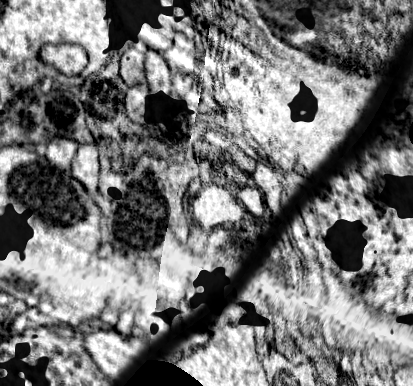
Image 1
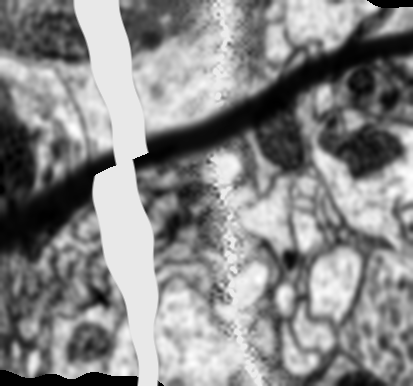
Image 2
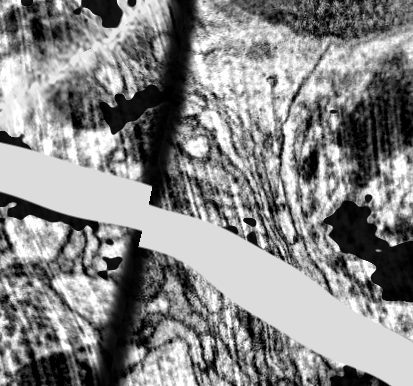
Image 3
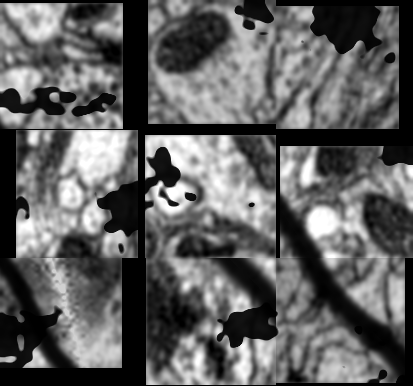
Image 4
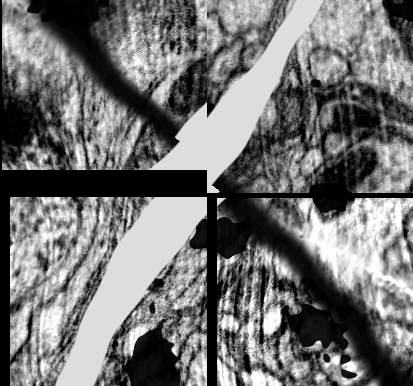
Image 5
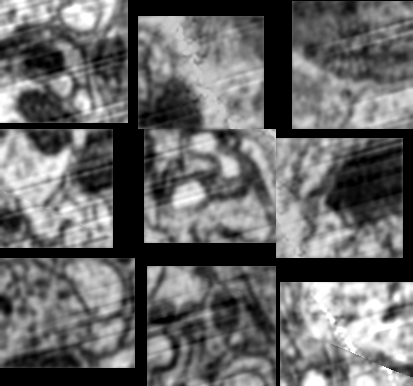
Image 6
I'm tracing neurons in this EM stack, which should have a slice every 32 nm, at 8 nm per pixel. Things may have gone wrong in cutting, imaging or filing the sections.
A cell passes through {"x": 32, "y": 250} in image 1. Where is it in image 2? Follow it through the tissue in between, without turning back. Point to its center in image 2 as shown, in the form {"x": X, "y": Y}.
{"x": 374, "y": 175}

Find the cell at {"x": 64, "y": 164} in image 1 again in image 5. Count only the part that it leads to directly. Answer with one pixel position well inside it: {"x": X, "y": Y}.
{"x": 334, "y": 143}

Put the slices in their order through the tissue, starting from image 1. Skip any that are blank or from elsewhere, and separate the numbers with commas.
1, 2, 3, 4, 5, 6

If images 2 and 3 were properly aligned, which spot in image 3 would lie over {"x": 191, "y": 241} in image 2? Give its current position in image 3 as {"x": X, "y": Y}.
{"x": 172, "y": 293}

